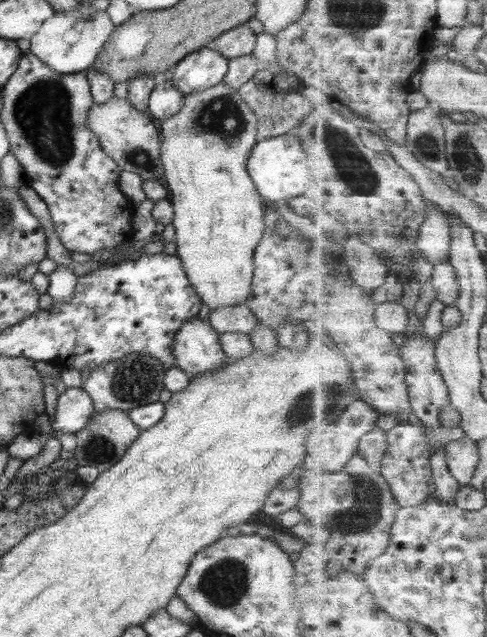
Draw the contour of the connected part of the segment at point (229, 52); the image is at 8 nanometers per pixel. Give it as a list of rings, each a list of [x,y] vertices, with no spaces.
[[[247,22],[233,27],[216,37],[209,45],[217,50],[225,59],[233,59],[244,55],[250,55],[255,45],[256,34],[247,26]]]

